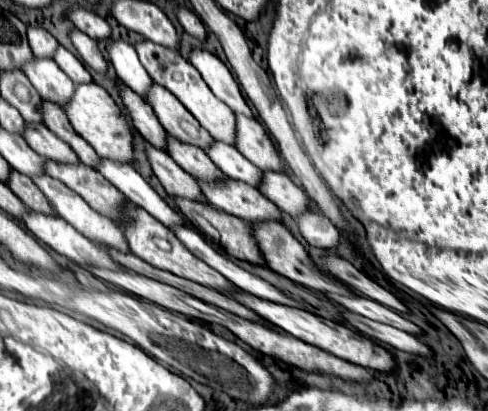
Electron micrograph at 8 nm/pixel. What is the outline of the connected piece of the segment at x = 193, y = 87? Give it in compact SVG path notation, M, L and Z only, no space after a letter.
M147 39L135 43L135 51L137 51L143 67L147 69L149 77L155 83L163 85L165 89L169 89L185 105L185 109L201 123L201 127L209 131L209 135L213 139L219 139L223 143L233 145L233 141L235 141L235 117L233 117L231 109L211 93L207 83L203 83L203 77L199 75L199 71L187 59L183 59L175 49L169 49L169 47L157 45L157 43L149 43Z

